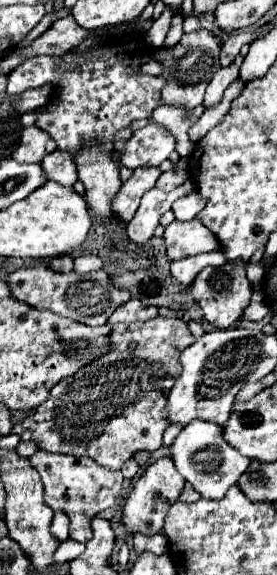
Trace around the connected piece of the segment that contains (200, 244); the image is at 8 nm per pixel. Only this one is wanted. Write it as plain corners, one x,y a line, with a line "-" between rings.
198,220
178,222
166,226
164,240
168,246
168,258
170,260
182,260
186,256
202,254
202,252
214,252
220,248
216,236

